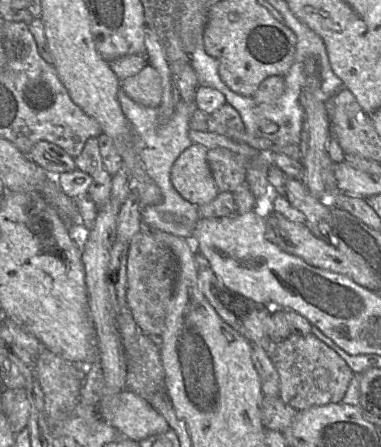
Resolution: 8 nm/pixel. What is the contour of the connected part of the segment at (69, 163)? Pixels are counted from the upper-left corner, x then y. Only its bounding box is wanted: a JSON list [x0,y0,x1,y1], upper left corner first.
[27,141,77,175]

